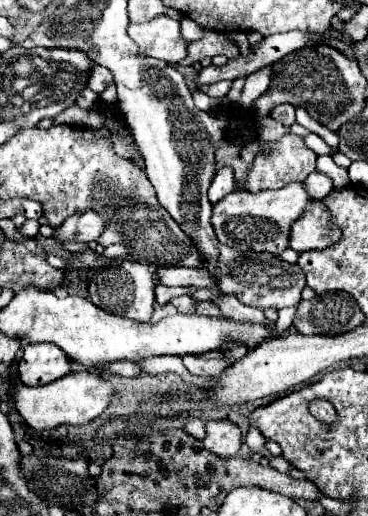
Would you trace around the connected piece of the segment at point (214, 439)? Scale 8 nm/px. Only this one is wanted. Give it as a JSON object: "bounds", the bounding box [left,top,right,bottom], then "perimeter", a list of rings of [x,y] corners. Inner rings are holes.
{"bounds":[203,419,241,457],"perimeter":[[[227,419],[205,421],[203,447],[217,457],[233,457],[241,447],[241,429]]]}

